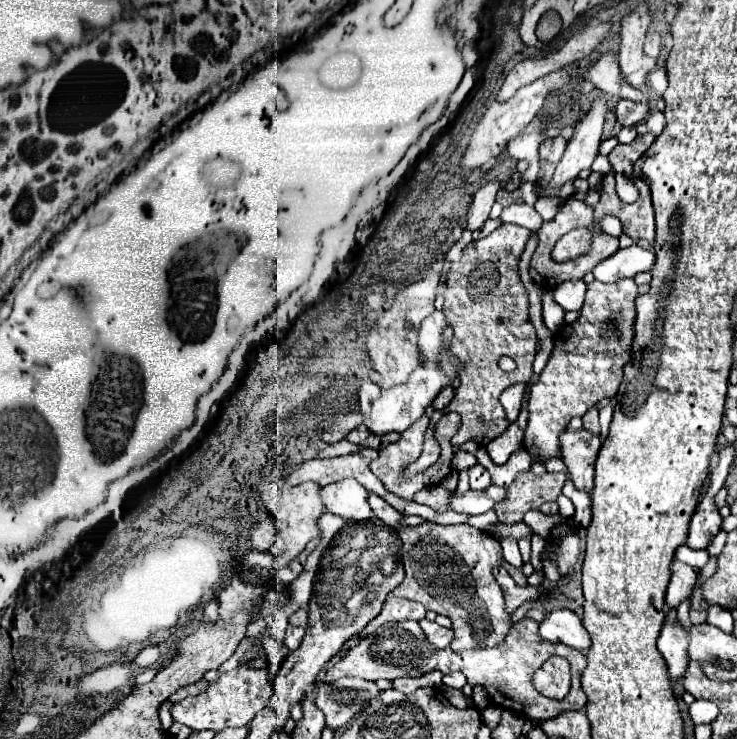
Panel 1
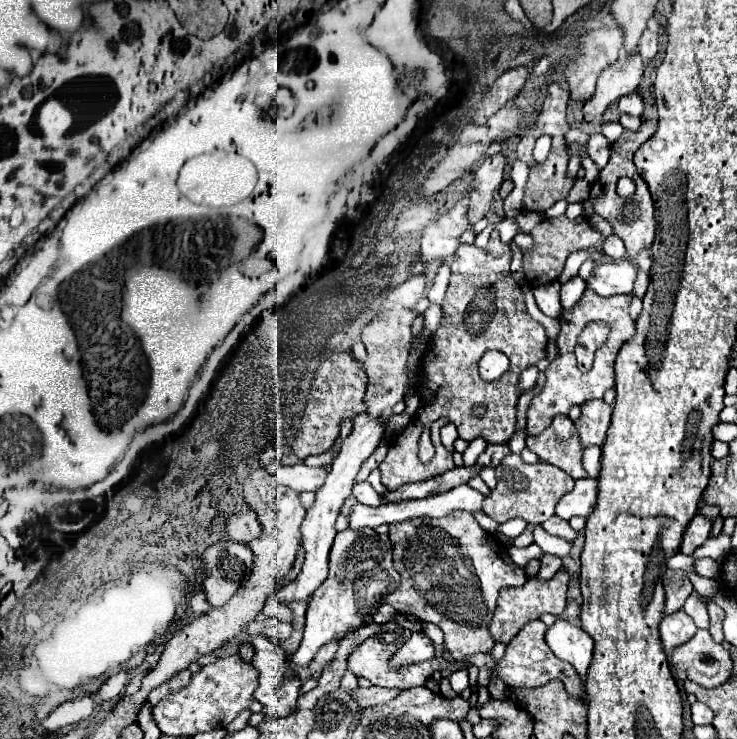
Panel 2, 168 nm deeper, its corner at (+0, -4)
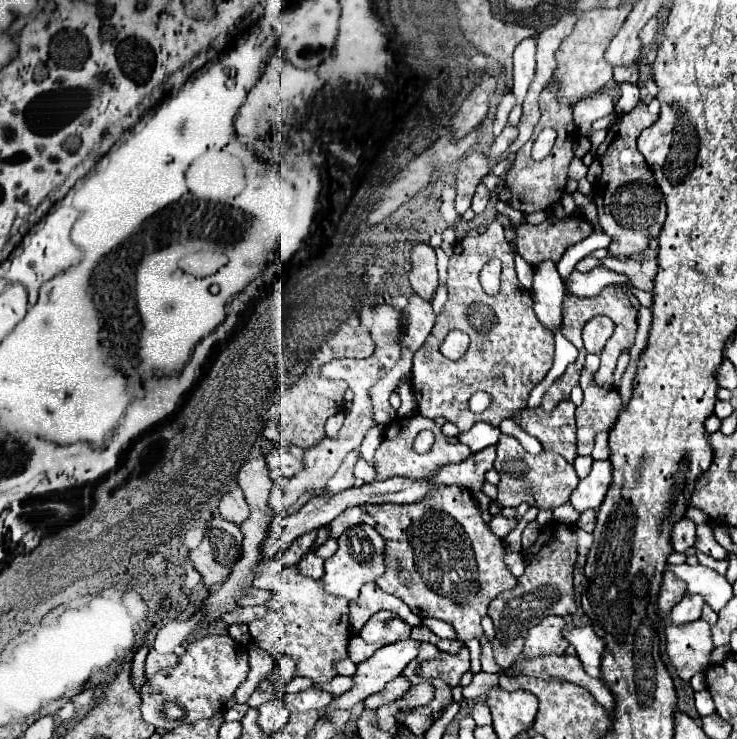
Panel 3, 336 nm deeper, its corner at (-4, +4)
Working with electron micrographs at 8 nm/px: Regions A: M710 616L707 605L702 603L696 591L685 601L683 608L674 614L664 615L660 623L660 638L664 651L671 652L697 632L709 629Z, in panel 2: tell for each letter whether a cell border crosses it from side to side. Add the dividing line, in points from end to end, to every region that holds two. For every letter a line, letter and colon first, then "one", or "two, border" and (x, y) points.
A: two, border (681, 609), (692, 619), (698, 628)

